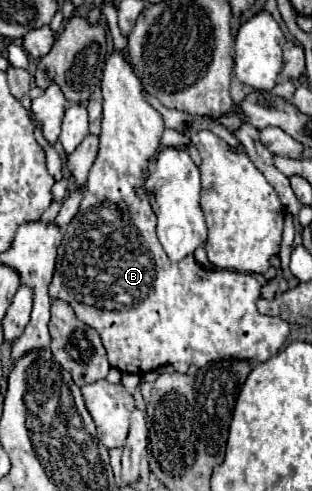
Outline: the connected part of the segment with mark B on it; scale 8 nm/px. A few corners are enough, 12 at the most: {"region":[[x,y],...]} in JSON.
{"region":[[120,53],[50,297],[110,367],[264,363],[250,273],[172,263],[144,181],[164,121]]}

